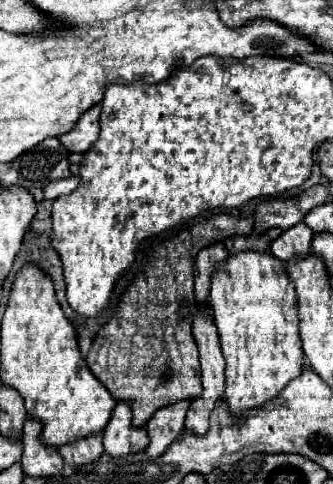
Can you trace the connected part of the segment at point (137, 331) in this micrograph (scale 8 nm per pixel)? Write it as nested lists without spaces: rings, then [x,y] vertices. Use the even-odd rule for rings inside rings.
[[[221,214],[203,222],[197,222],[189,228],[183,228],[179,234],[165,240],[151,252],[149,264],[143,272],[137,274],[135,282],[127,288],[121,304],[117,306],[115,316],[97,332],[93,346],[87,356],[87,366],[93,376],[111,392],[117,402],[125,402],[133,410],[131,424],[141,428],[147,420],[163,406],[175,404],[179,400],[195,400],[201,396],[201,370],[199,370],[199,352],[193,338],[193,316],[181,318],[181,306],[185,304],[189,312],[195,310],[195,292],[193,292],[193,270],[195,270],[195,256],[199,250],[223,242],[225,238],[251,234],[253,220],[237,220],[233,216]]]

